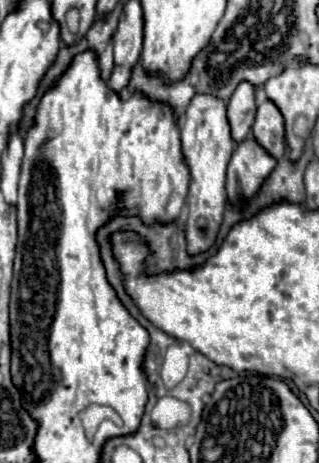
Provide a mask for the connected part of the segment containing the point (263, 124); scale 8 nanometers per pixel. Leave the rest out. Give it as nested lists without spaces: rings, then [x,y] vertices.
[[[271,100],[259,104],[251,134],[257,144],[261,144],[261,148],[265,148],[265,152],[269,152],[269,156],[273,156],[275,160],[281,160],[281,156],[285,156],[283,116]]]

